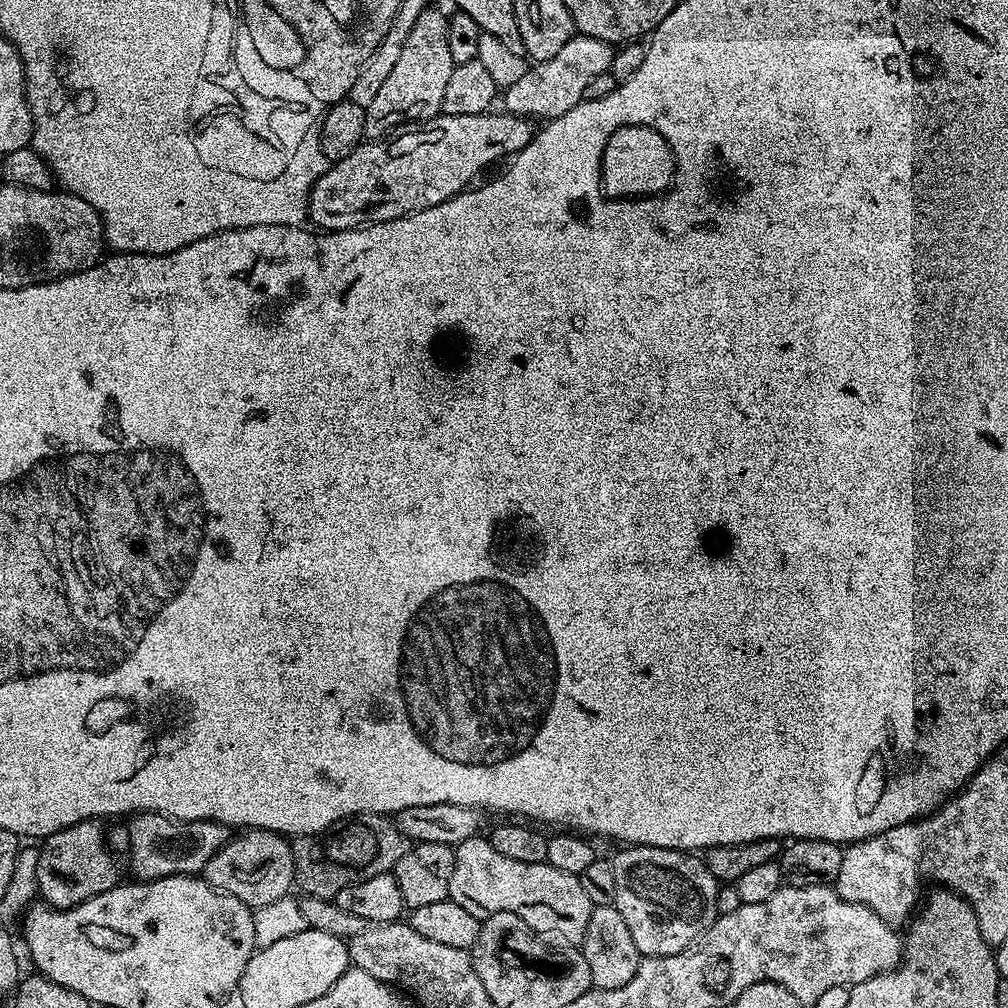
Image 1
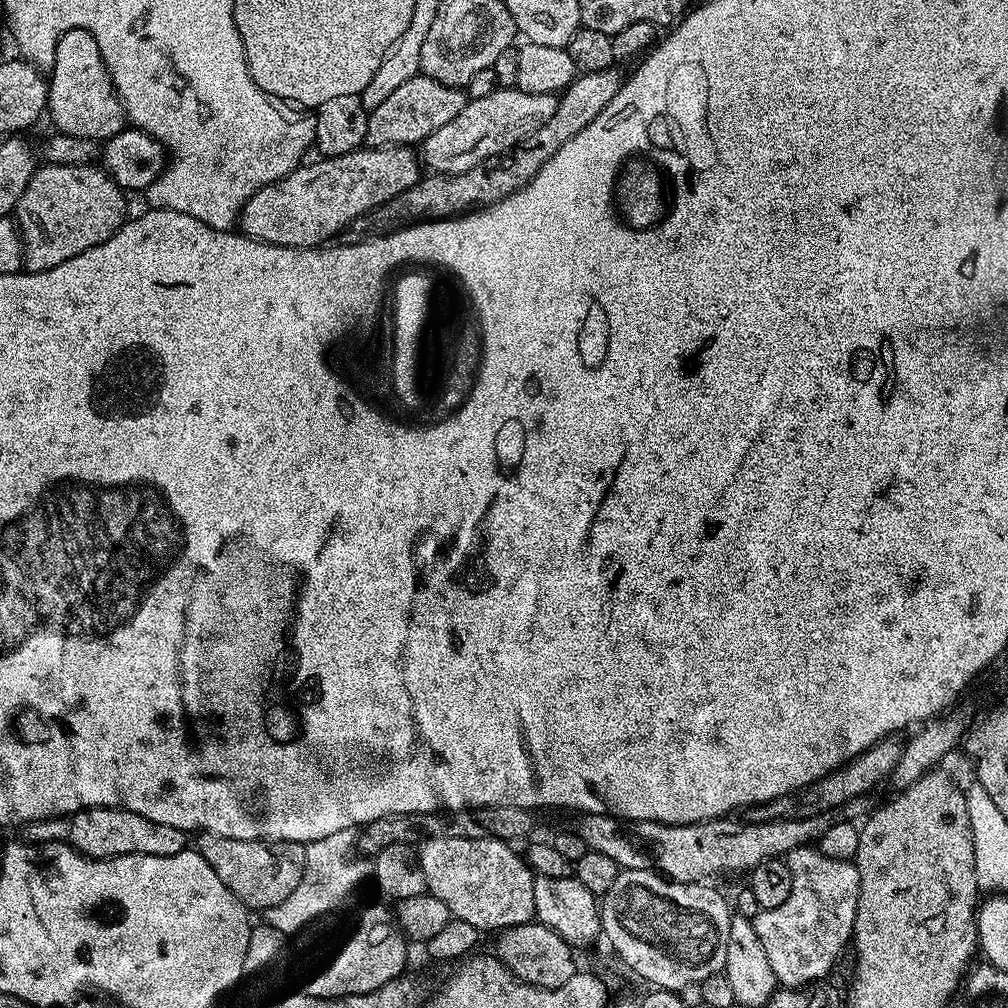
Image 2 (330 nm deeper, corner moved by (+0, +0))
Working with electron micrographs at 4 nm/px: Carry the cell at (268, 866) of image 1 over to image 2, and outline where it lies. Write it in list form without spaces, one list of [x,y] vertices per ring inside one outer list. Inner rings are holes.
[[[201,832],[195,837],[194,851],[218,874],[218,882],[226,886],[230,894],[243,902],[249,910],[263,910],[270,906],[278,906],[302,882],[302,874],[306,870],[306,847],[289,840],[239,840],[238,838],[222,838],[222,834]]]

